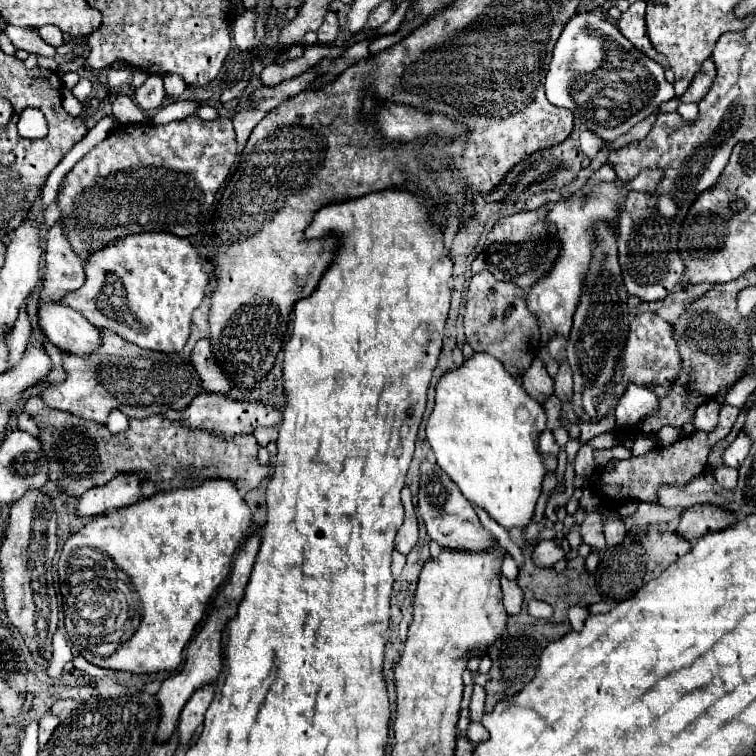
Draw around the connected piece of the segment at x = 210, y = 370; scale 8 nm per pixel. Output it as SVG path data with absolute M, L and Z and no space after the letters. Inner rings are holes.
M201 338L191 354L191 362L201 378L201 384L207 392L223 392L227 394L233 388L233 382L225 378L221 366L215 362L215 356L211 354L211 344L207 338Z

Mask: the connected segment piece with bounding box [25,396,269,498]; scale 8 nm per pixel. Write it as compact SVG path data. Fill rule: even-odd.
M41 396L29 398L25 402L25 412L33 416L41 428L39 442L43 444L49 460L51 482L55 482L69 496L81 496L89 488L103 486L119 474L139 474L141 478L147 478L143 482L143 498L153 496L155 490L179 488L207 478L229 480L239 492L245 494L255 490L269 476L267 466L259 464L257 460L259 444L253 434L219 438L207 430L189 428L179 420L169 420L157 414L143 420L129 418L127 432L111 434L105 424L55 410L47 406Z

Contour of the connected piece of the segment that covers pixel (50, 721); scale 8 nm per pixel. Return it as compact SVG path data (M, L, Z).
M51 712L43 714L43 718L41 718L41 722L39 722L38 729L38 742L40 749L43 749L43 746L47 744L47 740L49 740L49 738L51 738L51 734L53 734L53 730L57 728L57 724L59 724L59 718L57 718L57 716L53 716Z

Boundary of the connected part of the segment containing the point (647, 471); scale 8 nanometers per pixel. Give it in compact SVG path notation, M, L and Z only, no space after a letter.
M723 406L721 414L719 414L719 426L717 430L705 434L705 432L693 432L691 436L683 436L681 440L677 440L675 444L667 446L667 448L659 448L659 450L651 450L645 456L631 456L627 460L615 460L617 466L615 470L607 472L601 470L599 474L599 482L601 486L609 488L609 486L621 486L617 498L635 498L639 502L657 502L657 490L663 484L673 484L673 486L685 486L687 482L691 482L691 478L703 474L707 470L707 456L711 452L711 448L721 442L725 436L729 436L735 420L737 420L739 408L735 406Z

